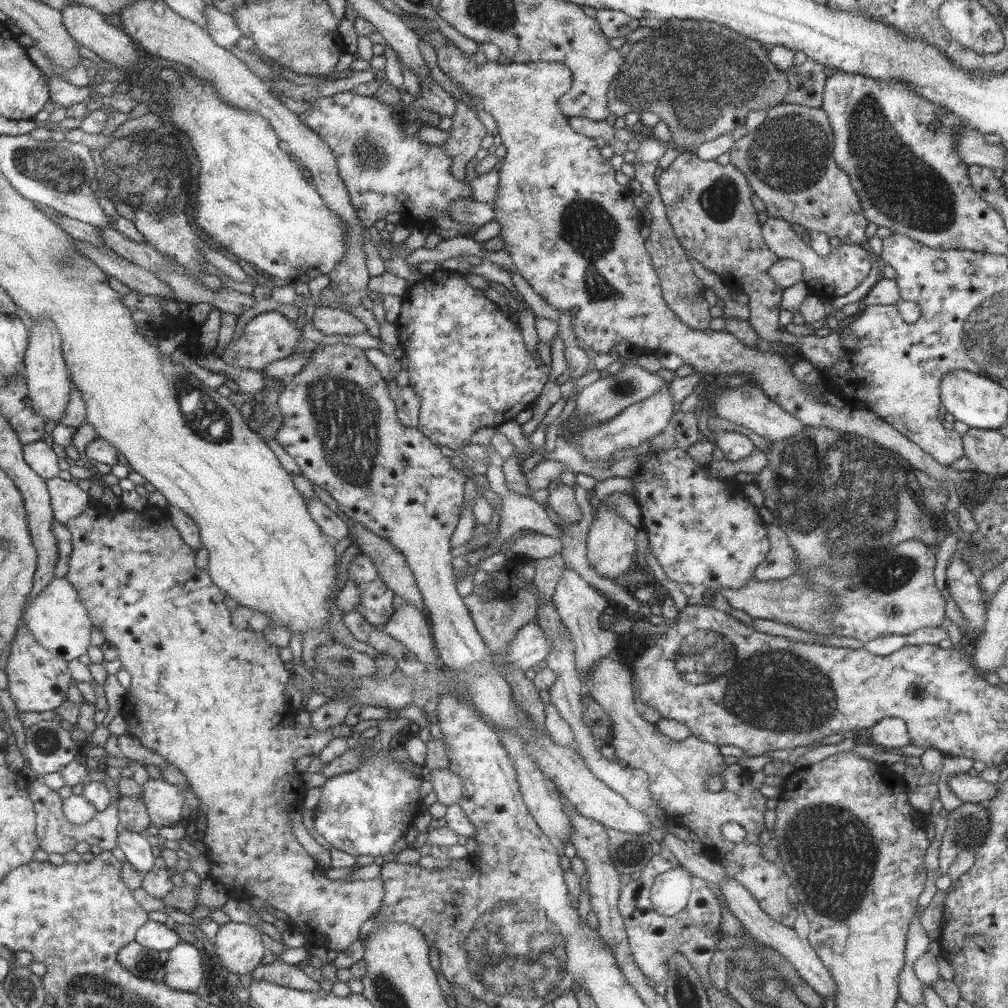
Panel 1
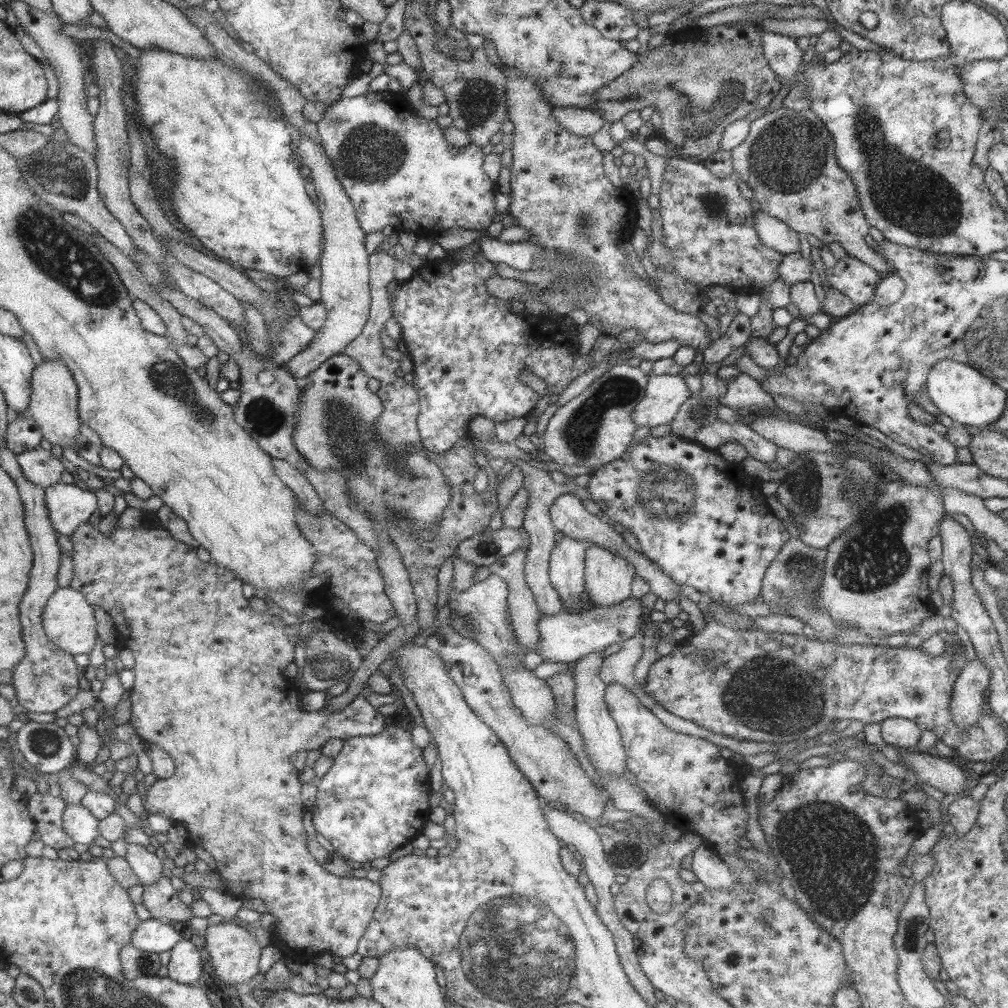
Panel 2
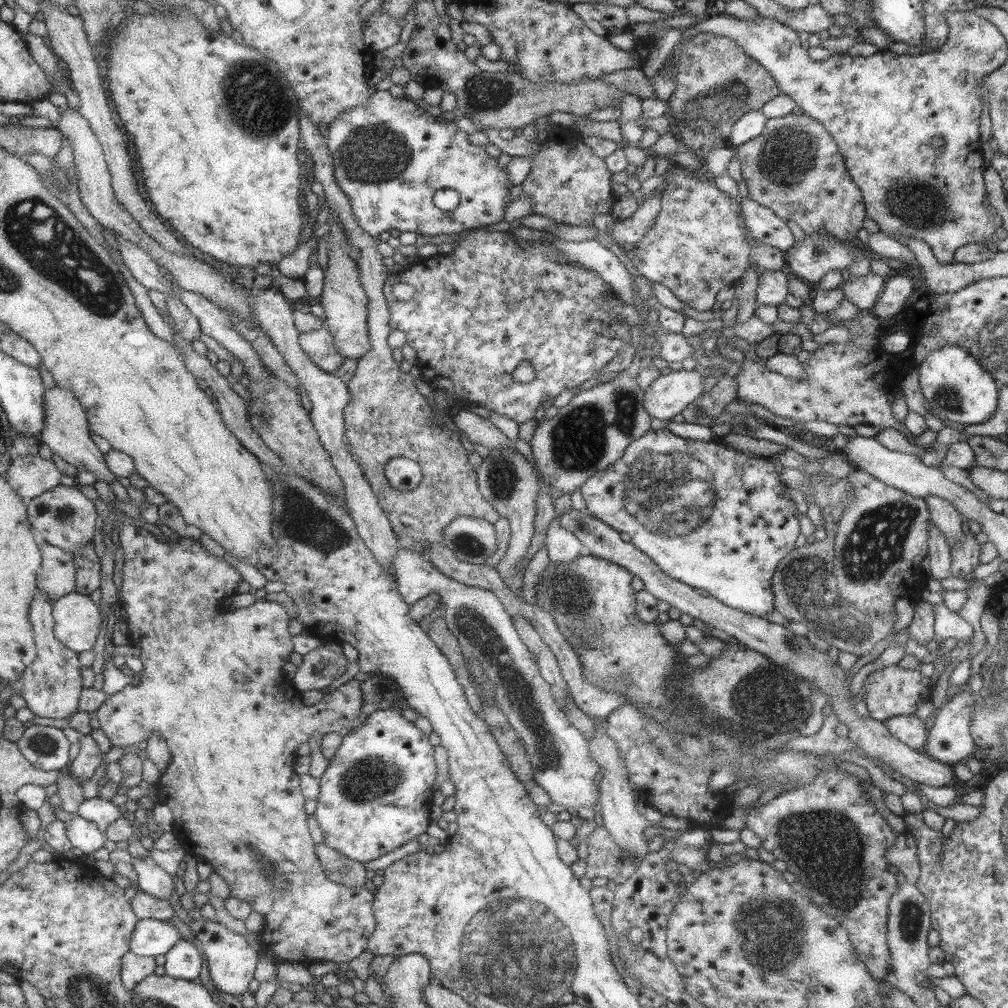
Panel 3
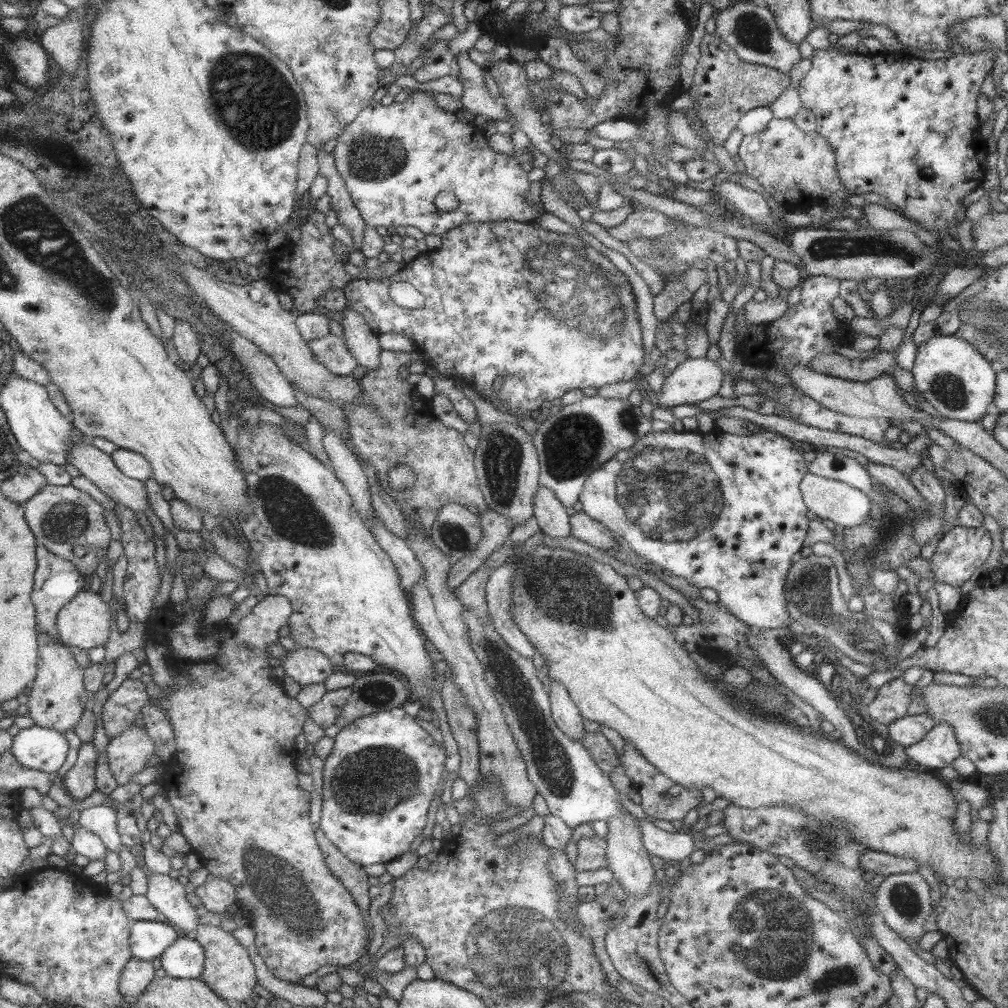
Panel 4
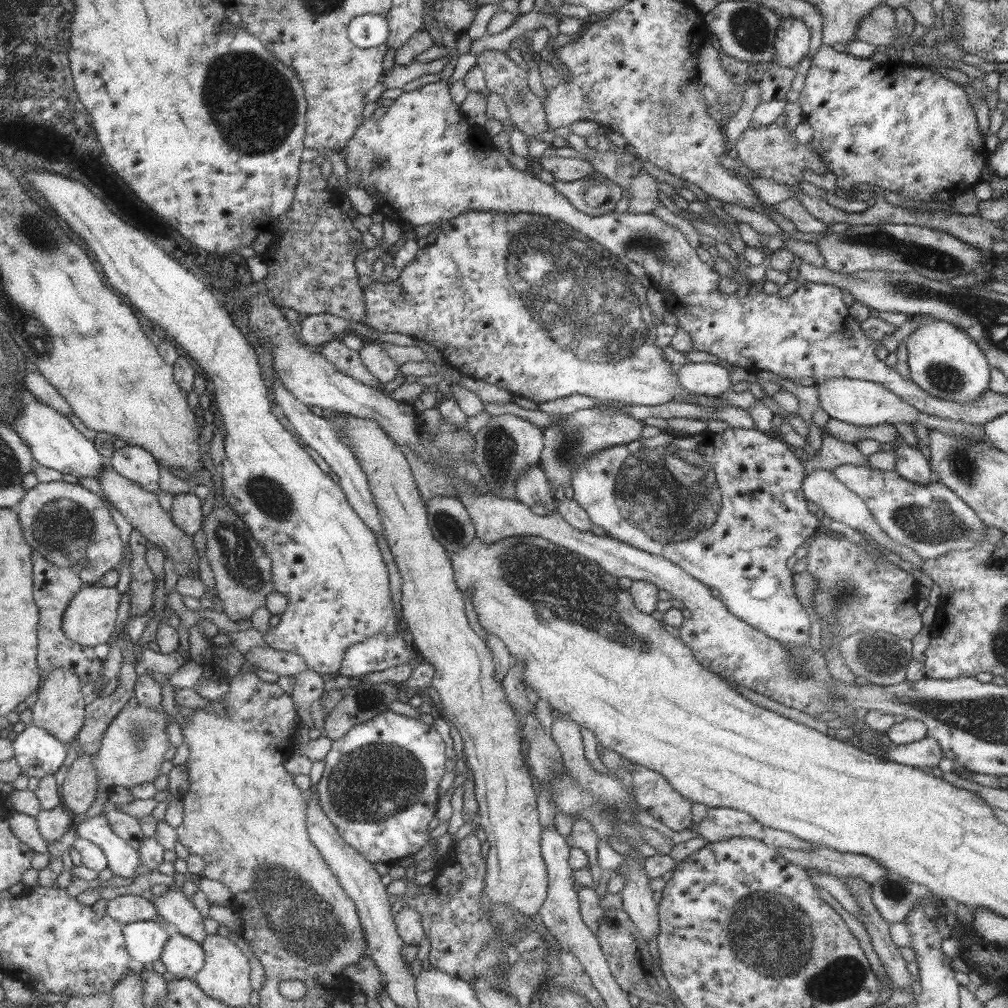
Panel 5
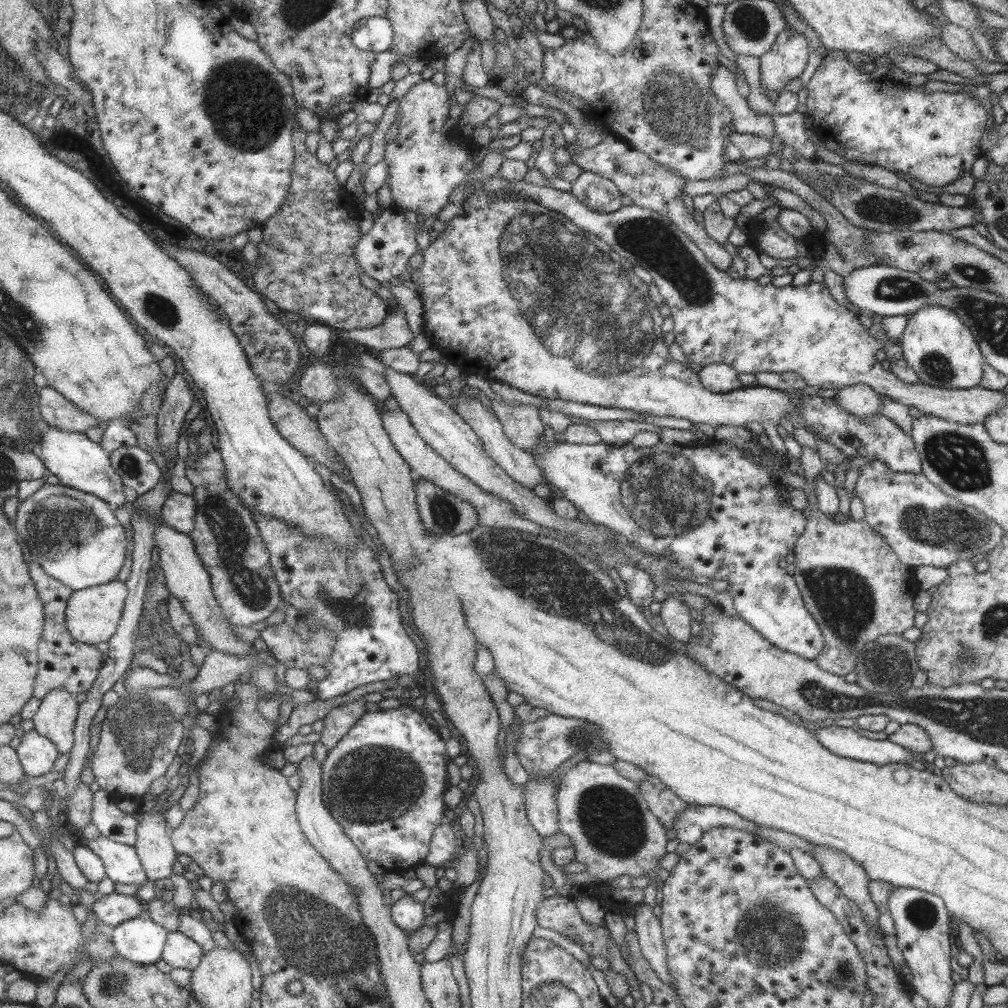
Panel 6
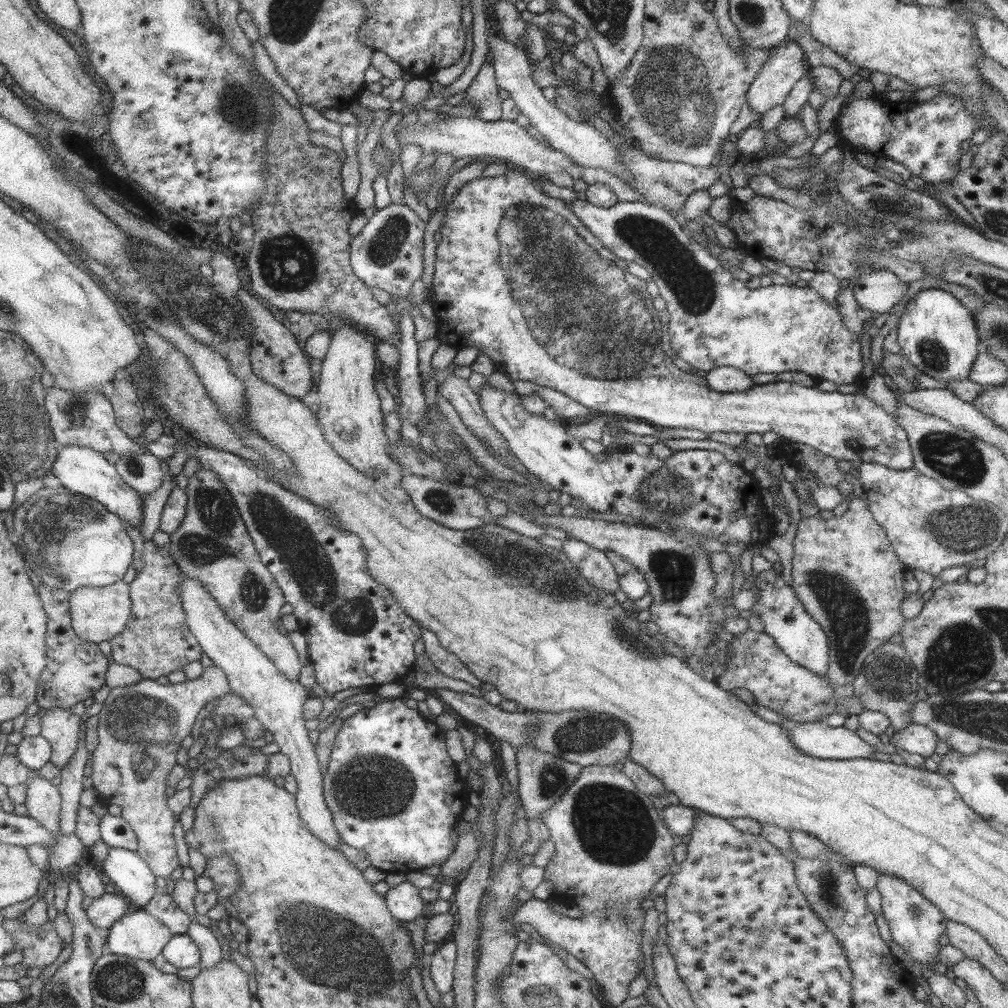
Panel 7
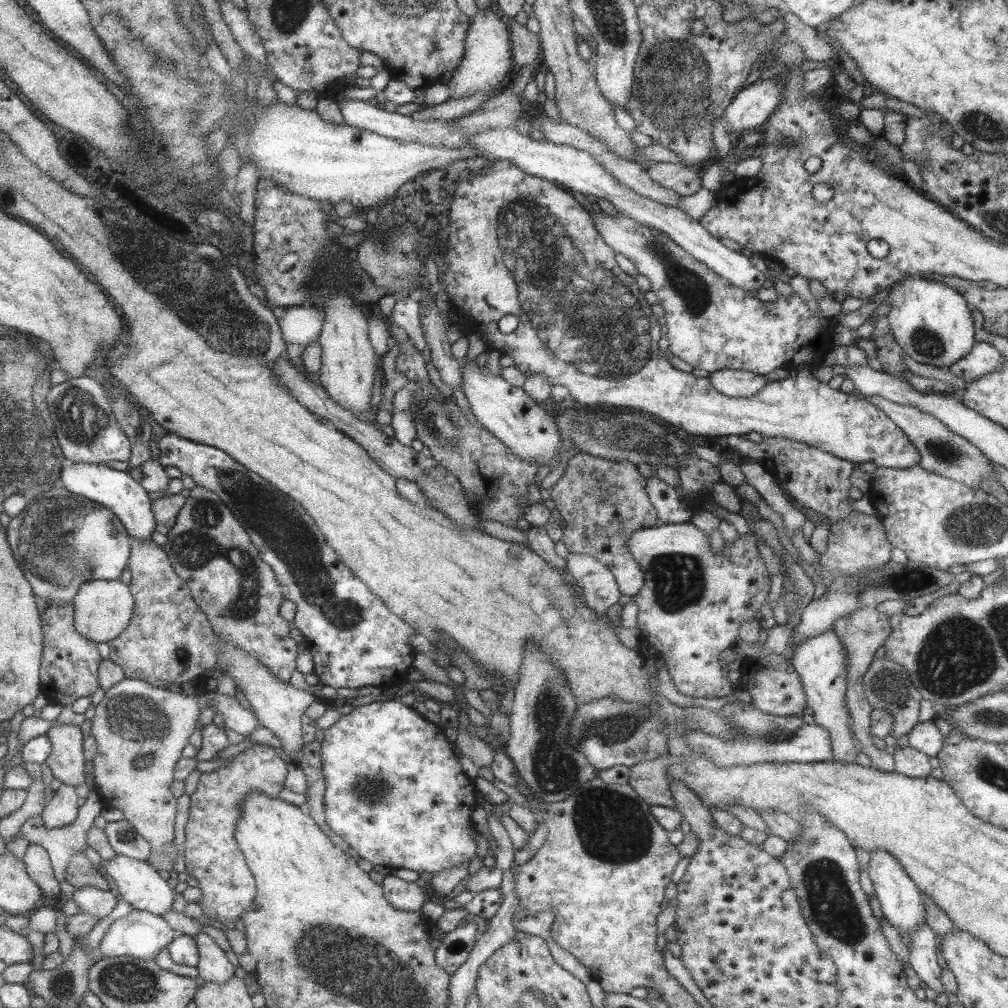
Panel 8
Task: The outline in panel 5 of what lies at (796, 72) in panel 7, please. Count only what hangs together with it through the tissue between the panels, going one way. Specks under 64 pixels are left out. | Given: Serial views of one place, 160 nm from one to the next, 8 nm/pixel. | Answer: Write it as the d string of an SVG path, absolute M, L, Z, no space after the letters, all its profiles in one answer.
M781 18L773 41L774 53L770 62L781 68L795 69L798 62L808 54L811 33L798 18Z

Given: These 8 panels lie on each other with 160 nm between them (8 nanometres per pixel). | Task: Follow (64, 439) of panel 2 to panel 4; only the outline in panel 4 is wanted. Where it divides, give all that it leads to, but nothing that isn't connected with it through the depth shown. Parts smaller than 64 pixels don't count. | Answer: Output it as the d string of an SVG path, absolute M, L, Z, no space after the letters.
M82 440L72 446L72 450L68 452L70 456L70 464L76 467L81 474L94 483L101 492L109 496L115 503L126 506L135 512L145 514L149 510L149 494L142 480L134 479L127 476L117 465L112 455L105 454L101 449L97 448L91 441Z

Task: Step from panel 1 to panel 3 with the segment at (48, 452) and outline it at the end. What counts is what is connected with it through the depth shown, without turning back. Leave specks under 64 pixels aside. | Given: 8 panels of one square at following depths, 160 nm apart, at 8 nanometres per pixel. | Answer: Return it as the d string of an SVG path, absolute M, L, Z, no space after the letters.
M16 454L6 478L19 496L30 501L61 485L61 476L63 474L51 460L38 454Z

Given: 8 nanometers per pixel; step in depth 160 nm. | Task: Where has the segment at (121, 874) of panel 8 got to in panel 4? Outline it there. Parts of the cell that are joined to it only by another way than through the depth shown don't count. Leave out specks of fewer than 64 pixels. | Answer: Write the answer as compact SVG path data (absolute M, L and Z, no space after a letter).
M109 804L95 805L81 812L79 822L82 828L100 836L109 851L119 854L124 844L118 829L119 817L118 811Z

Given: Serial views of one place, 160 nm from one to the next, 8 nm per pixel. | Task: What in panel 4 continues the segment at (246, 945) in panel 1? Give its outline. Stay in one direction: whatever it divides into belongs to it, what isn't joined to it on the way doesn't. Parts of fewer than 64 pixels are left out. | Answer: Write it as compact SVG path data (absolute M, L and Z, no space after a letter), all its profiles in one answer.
M201 924L194 937L205 947L207 960L203 971L203 980L222 998L247 1002L253 996L253 990L257 986L255 966L249 958L249 952L235 939L231 931L221 927Z

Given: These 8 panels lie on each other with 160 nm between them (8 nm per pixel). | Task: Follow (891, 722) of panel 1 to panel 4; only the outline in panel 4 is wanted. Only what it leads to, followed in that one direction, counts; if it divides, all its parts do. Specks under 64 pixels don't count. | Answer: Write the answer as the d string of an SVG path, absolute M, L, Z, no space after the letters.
M921 713L905 715L903 718L894 720L888 725L887 730L891 740L905 748L923 739L933 726L934 722L931 717Z

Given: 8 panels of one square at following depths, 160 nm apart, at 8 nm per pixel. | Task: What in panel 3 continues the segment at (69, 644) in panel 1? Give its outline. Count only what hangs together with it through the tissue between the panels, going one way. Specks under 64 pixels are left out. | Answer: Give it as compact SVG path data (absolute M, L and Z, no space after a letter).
M73 592L54 604L57 638L75 653L91 651L101 632L101 610L87 595Z

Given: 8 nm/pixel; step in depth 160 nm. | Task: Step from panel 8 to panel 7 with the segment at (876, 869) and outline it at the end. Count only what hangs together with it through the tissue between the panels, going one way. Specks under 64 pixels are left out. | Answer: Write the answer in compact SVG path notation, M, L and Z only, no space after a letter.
M881 874L876 876L874 889L881 895L881 911L887 921L891 938L901 947L911 960L927 968L927 964L936 962L935 955L939 950L937 938L943 934L945 917L936 905L925 900L923 894L899 877Z

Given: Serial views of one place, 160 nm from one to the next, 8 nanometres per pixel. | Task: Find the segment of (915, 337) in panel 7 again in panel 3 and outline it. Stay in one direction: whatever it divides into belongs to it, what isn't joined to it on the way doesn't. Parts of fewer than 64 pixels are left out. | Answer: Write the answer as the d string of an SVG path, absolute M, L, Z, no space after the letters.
M945 345L929 351L917 370L918 384L928 408L941 419L953 424L975 425L989 420L996 412L999 383L987 372L967 349L959 345Z

